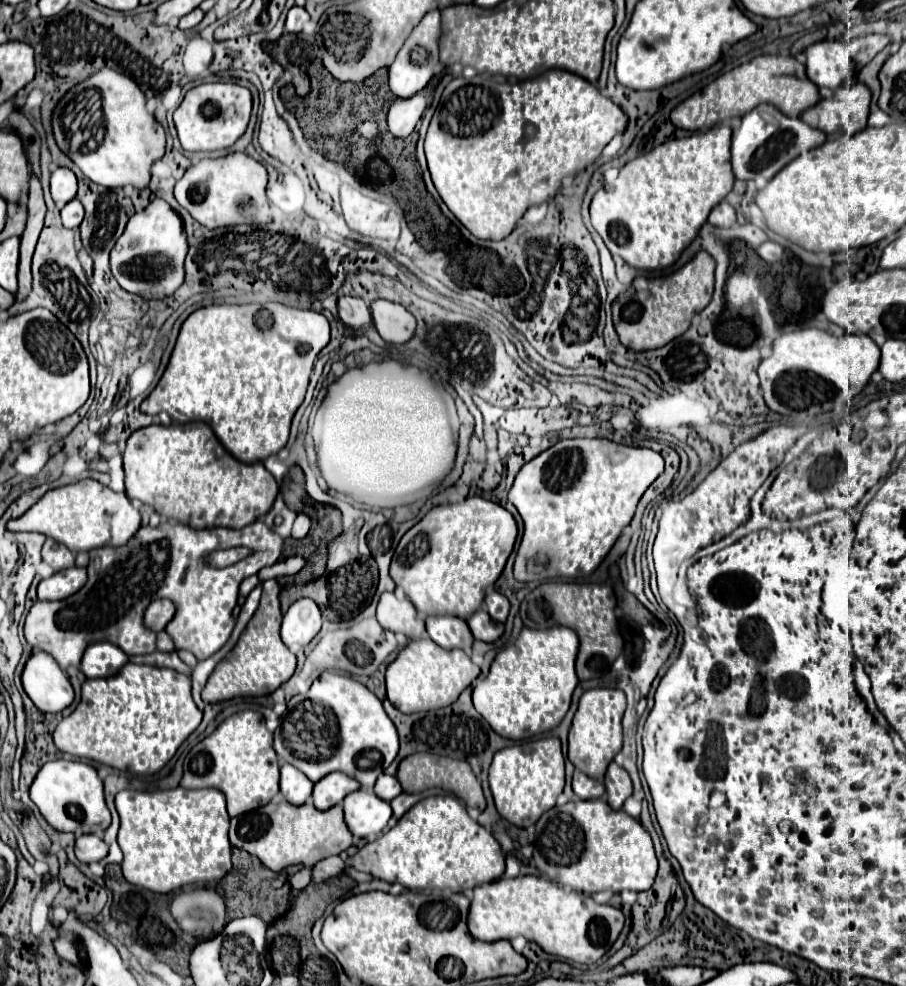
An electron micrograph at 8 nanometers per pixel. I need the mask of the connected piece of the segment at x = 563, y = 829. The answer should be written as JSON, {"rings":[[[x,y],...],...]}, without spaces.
{"rings":[[[600,799],[570,801],[560,807],[560,819],[558,805],[546,811],[536,823],[534,863],[550,881],[586,895],[604,889],[614,893],[624,889],[646,891],[652,887],[658,871],[658,859],[648,831],[622,809],[612,811]]]}

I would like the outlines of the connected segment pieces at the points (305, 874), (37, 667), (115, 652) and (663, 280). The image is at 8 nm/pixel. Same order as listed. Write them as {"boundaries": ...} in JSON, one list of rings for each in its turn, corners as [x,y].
{"boundaries":[[[[301,869],[289,879],[289,882],[292,888],[303,889],[309,885],[310,879],[310,870]]],[[[36,651],[28,659],[22,671],[22,685],[42,713],[60,713],[74,701],[68,675],[56,665],[54,657],[44,651]]],[[[92,643],[82,659],[82,673],[86,677],[112,677],[128,663],[128,655],[112,643]]],[[[698,251],[692,261],[668,277],[634,279],[632,287],[612,303],[614,327],[620,343],[632,351],[650,351],[656,347],[660,349],[668,341],[684,335],[692,317],[700,313],[712,299],[714,267],[716,261],[708,253]]]]}

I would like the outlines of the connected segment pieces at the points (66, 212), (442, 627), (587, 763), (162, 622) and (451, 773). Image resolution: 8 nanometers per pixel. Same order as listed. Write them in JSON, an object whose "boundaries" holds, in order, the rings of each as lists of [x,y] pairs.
{"boundaries":[[[[70,201],[64,209],[62,209],[62,219],[66,225],[78,225],[84,217],[84,207],[80,205],[80,201]]],[[[452,615],[428,617],[426,631],[444,649],[462,649],[462,651],[470,653],[472,643],[474,643],[468,623],[460,617],[452,617]]],[[[590,689],[582,695],[568,733],[568,759],[570,763],[588,773],[588,777],[602,779],[614,755],[622,749],[622,715],[626,709],[626,695],[620,689]]],[[[156,599],[146,607],[144,625],[152,631],[162,631],[174,617],[174,603],[170,599]]],[[[414,753],[406,759],[402,759],[396,777],[398,777],[404,793],[422,793],[424,789],[440,787],[444,791],[454,793],[460,801],[466,803],[466,807],[472,807],[478,811],[484,811],[484,807],[486,807],[480,781],[476,779],[476,775],[472,773],[472,769],[466,761],[458,761],[458,759],[450,759],[450,757],[436,757],[432,753]]]]}

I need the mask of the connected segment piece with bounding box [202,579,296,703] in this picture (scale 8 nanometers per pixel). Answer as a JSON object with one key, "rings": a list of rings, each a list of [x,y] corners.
{"rings":[[[276,579],[262,583],[262,597],[260,607],[252,615],[250,623],[246,625],[244,633],[240,635],[240,641],[236,643],[236,649],[220,661],[220,665],[214,669],[212,677],[208,679],[208,685],[204,687],[204,701],[206,703],[220,703],[228,701],[232,697],[260,697],[276,691],[282,683],[286,683],[294,669],[296,669],[296,657],[290,653],[290,649],[280,639],[280,613],[279,594],[281,586]]]}

